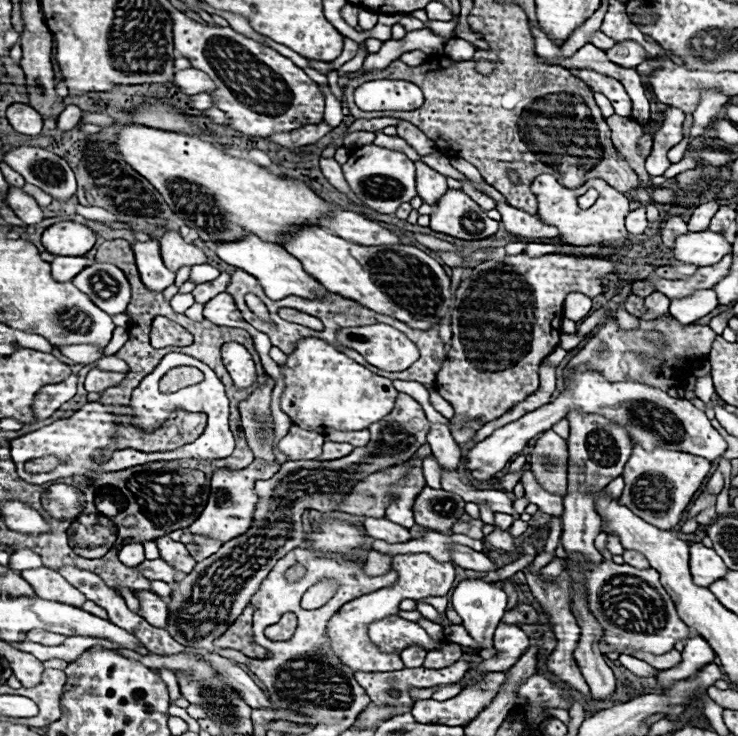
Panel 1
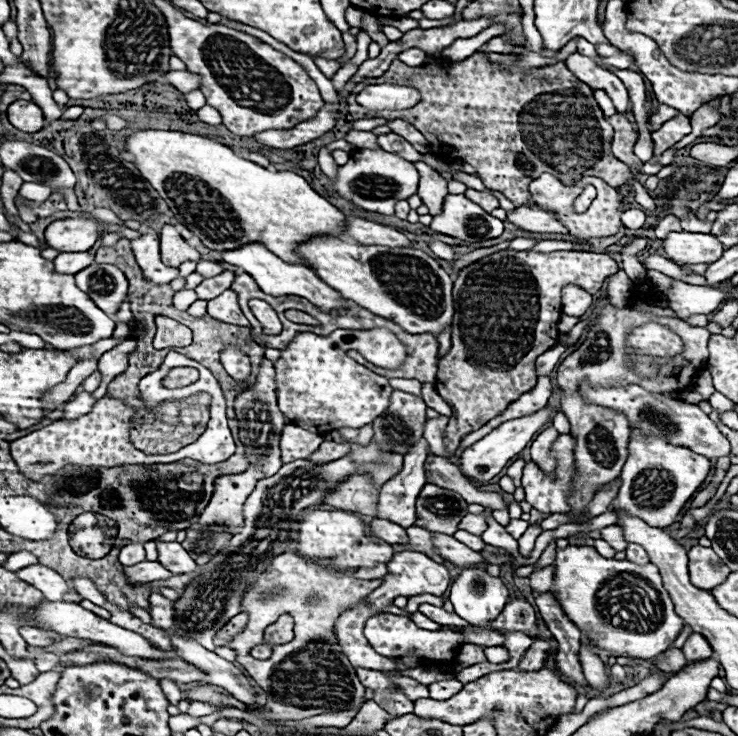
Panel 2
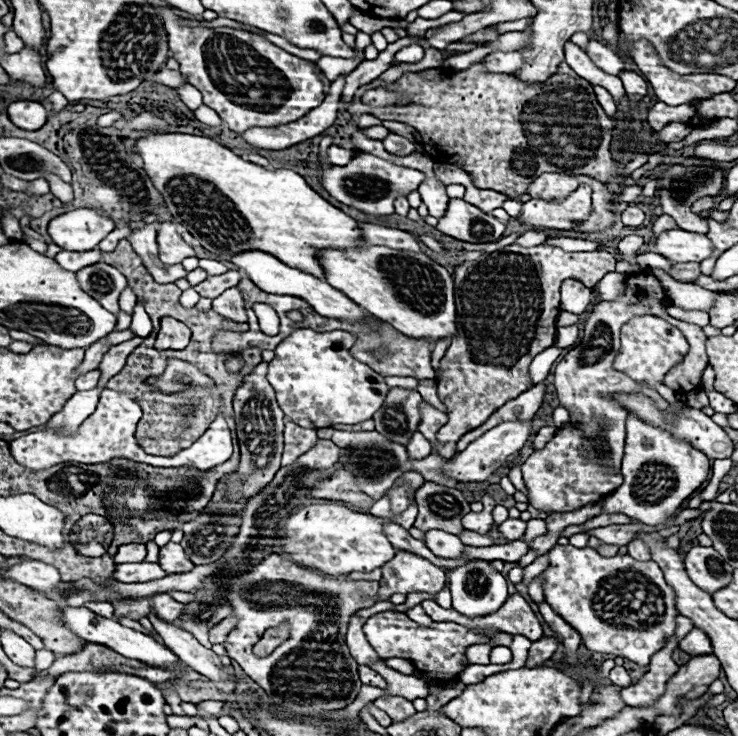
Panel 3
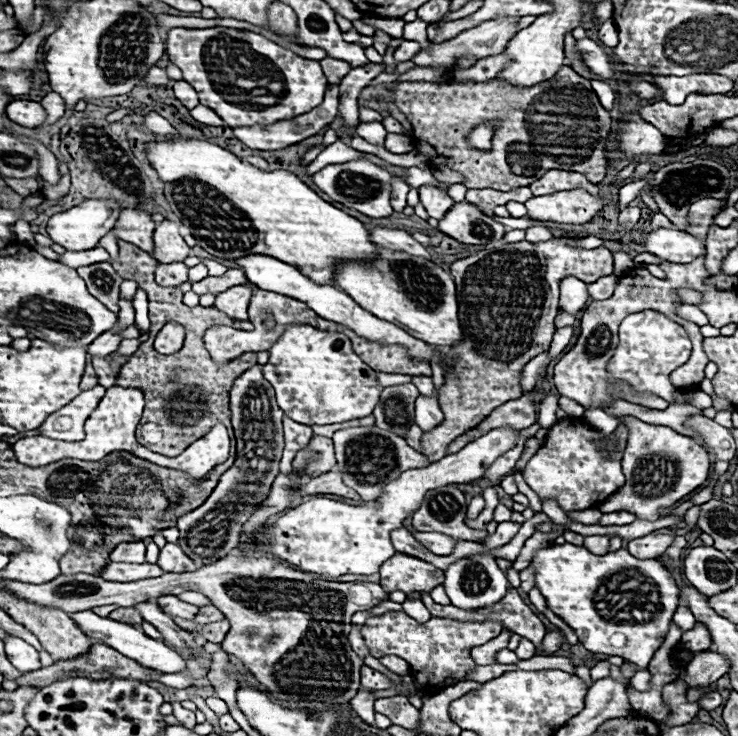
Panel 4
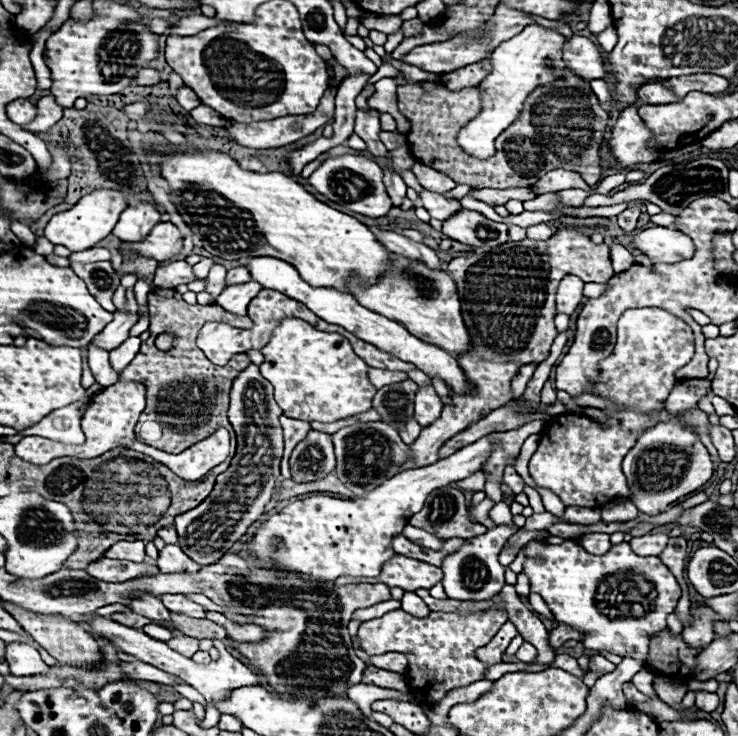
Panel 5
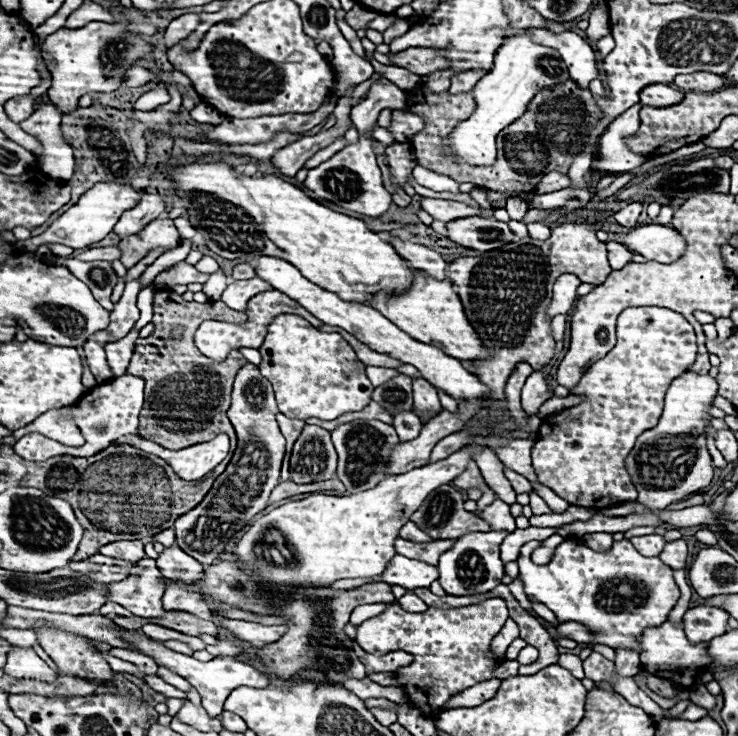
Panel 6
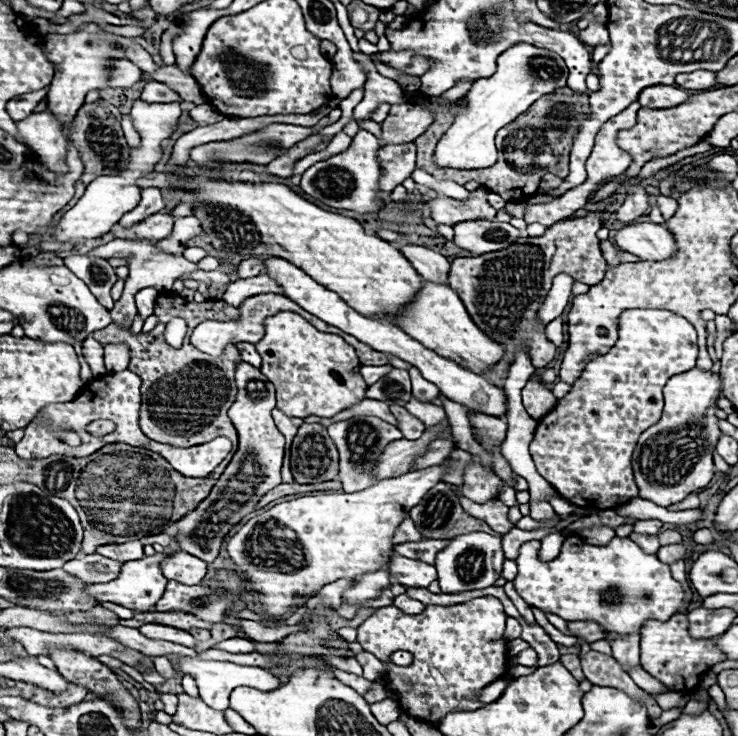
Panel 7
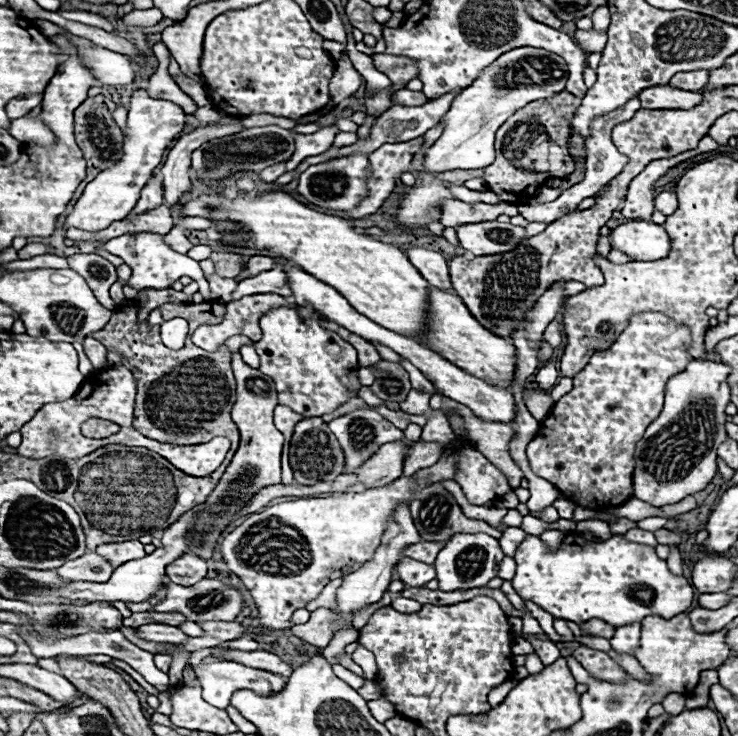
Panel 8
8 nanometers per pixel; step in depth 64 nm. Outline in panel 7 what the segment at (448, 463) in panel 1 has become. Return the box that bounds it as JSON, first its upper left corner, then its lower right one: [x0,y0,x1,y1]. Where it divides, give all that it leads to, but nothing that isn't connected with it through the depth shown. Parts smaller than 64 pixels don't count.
[410,366,440,402]

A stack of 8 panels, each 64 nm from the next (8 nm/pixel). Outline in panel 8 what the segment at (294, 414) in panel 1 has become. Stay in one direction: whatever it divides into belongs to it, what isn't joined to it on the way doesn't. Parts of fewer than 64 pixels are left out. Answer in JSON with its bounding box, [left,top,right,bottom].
[254,304,360,416]

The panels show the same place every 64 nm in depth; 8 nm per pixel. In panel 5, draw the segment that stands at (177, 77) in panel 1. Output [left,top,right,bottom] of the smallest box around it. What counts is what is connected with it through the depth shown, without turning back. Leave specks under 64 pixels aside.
[134,68,162,86]

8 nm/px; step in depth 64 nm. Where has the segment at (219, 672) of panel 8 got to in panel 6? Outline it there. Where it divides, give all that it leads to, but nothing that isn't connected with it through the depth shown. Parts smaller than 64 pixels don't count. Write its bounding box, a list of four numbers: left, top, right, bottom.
[132,634,272,716]

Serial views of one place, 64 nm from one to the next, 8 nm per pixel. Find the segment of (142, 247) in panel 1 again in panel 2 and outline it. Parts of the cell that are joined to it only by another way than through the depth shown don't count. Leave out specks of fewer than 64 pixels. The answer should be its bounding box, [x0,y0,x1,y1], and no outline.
[132,228,178,284]

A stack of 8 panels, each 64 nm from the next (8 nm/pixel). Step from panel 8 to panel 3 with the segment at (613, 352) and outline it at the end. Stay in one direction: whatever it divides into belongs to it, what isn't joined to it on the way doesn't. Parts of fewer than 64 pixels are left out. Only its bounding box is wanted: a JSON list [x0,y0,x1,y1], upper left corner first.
[522,314,690,512]

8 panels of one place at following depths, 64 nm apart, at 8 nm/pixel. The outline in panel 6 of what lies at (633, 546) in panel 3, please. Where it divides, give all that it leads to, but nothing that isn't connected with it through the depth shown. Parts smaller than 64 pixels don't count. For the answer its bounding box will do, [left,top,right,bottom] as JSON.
[630,534,664,556]

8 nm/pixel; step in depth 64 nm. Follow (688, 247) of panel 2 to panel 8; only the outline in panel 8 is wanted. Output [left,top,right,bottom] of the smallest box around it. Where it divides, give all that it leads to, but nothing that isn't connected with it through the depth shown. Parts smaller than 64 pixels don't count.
[610,220,670,260]

